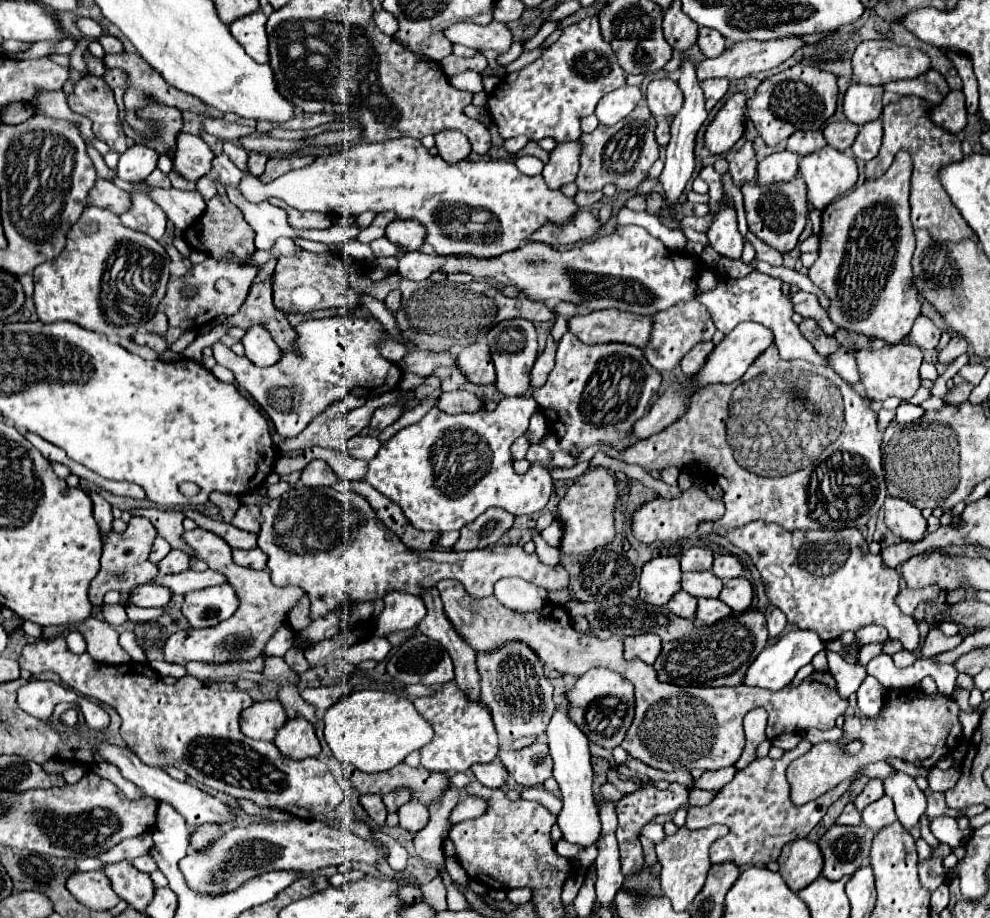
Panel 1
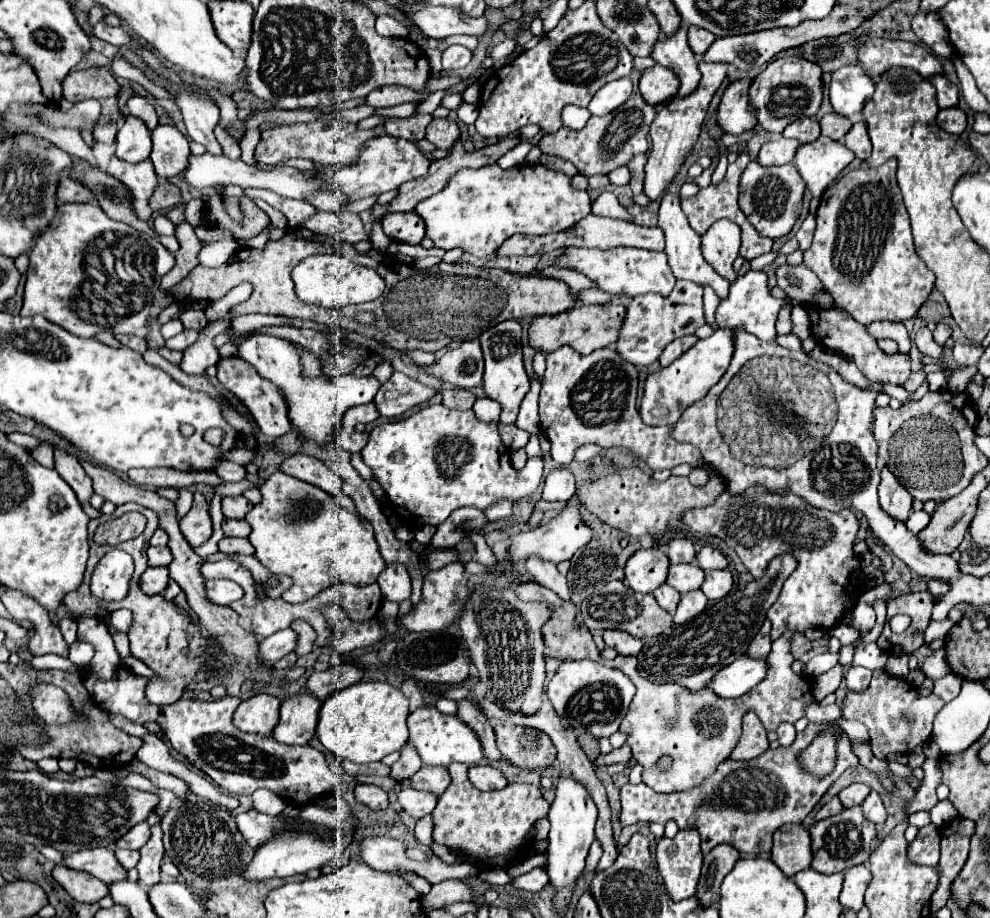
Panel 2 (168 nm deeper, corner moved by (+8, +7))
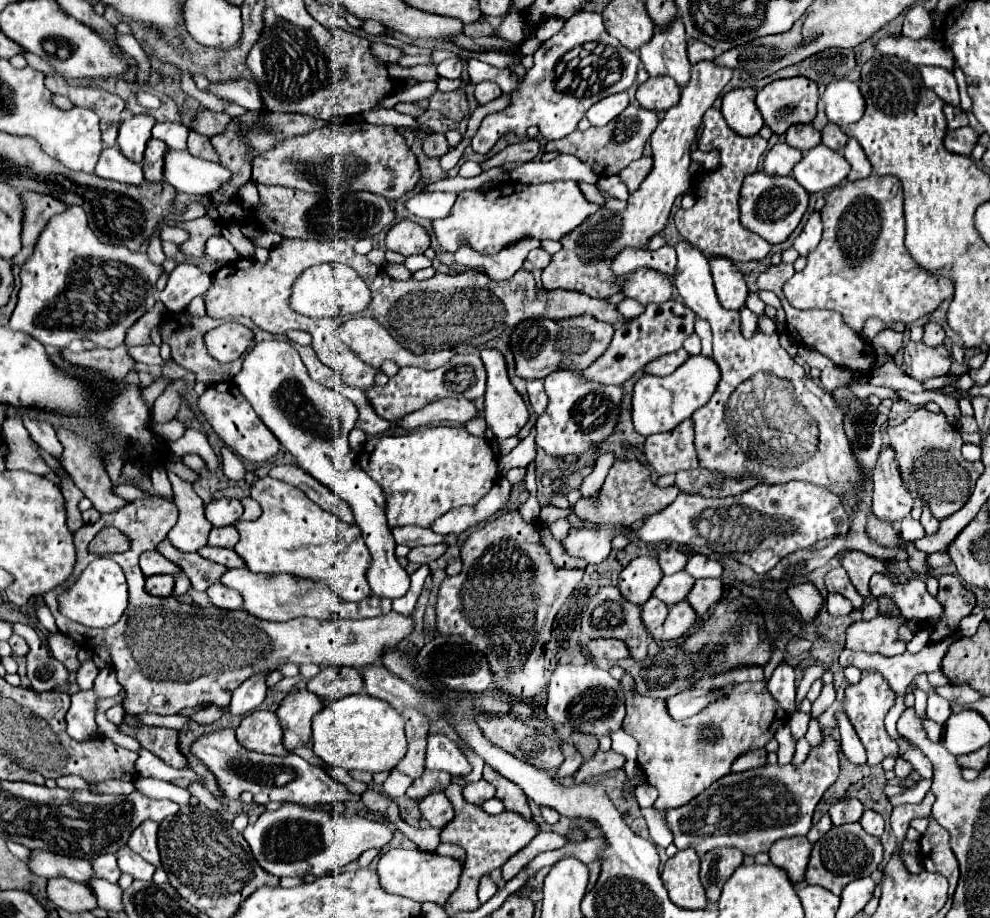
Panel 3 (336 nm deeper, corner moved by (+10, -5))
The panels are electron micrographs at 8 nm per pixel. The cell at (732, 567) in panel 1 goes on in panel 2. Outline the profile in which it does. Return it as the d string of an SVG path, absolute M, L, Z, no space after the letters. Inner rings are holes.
M703 546L699 552L697 552L697 564L699 564L699 568L701 570L715 570L715 568L727 568L727 560L725 560L725 556L719 552L719 550L715 550L713 546Z

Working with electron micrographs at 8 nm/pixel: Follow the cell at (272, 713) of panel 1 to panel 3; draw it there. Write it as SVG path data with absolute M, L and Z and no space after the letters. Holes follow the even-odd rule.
M255 710L243 718L237 728L237 740L247 750L257 750L263 754L289 754L281 742L283 730L275 712L269 710Z

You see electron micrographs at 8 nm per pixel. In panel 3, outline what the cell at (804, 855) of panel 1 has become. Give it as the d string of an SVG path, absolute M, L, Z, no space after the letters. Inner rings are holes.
M791 836L785 840L777 840L769 850L769 856L777 868L787 872L791 884L797 886L803 882L811 848L813 844L805 836Z

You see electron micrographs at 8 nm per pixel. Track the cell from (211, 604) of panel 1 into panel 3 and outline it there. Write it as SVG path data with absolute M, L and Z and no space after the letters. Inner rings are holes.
M213 584L209 590L209 600L213 606L223 608L223 610L239 610L241 608L241 596L237 590L225 588L223 584Z

